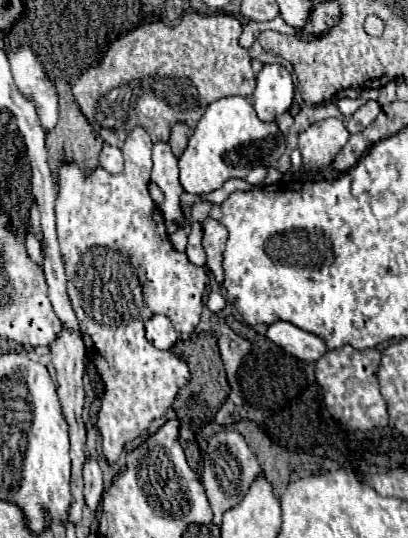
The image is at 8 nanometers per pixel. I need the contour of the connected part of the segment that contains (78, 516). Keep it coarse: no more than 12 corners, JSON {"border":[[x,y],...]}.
{"border":[[62,326],[52,342],[58,398],[70,426],[72,504],[82,522],[87,432],[80,334]]}

